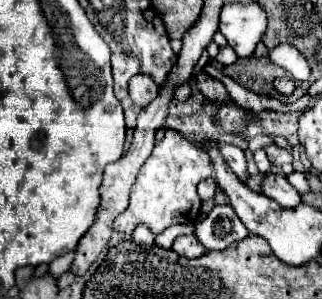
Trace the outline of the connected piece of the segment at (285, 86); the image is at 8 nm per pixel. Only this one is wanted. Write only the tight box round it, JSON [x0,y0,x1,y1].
[272,76,296,96]

